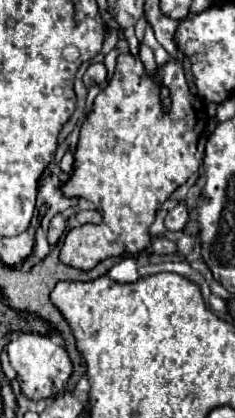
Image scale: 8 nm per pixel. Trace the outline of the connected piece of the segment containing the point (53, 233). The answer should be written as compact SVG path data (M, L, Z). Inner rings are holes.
M56 214L50 222L50 228L48 228L48 242L50 246L54 246L58 242L58 238L64 234L66 230L66 218L62 214Z

